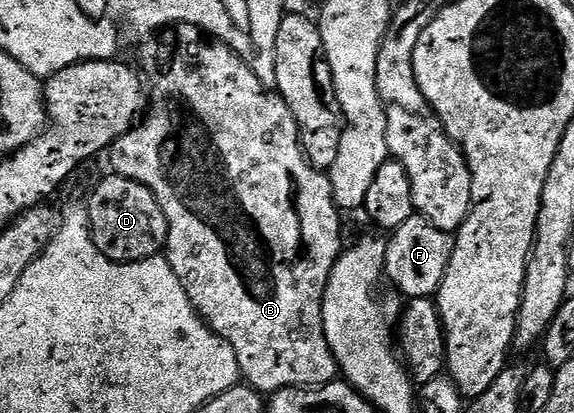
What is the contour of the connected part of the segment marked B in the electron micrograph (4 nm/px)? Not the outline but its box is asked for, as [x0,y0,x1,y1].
[110,24,345,394]

